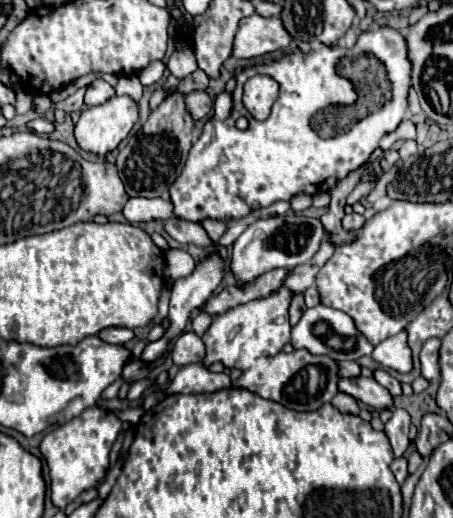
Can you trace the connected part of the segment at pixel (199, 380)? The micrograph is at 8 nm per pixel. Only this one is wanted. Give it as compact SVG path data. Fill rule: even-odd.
M203 364L183 366L173 382L169 384L169 394L201 394L201 392L217 392L229 388L231 380L227 374L213 374Z

